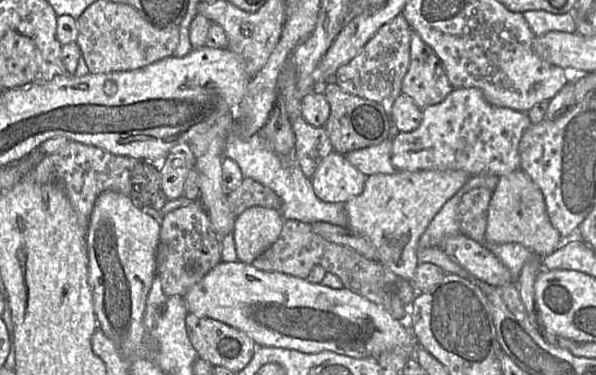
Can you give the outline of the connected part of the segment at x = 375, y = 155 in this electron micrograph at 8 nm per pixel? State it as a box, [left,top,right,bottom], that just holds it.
[347,126,396,176]

